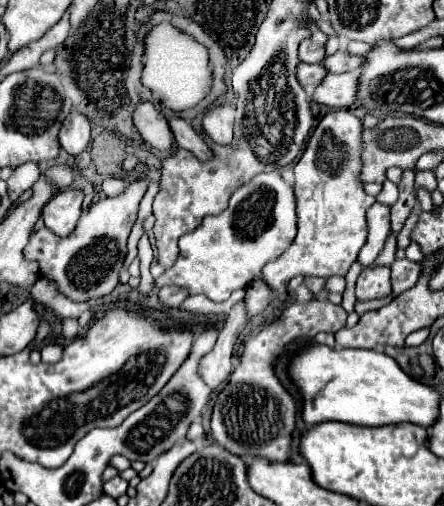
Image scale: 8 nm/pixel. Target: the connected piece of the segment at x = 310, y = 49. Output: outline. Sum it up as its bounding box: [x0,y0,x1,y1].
[299,20,327,62]

